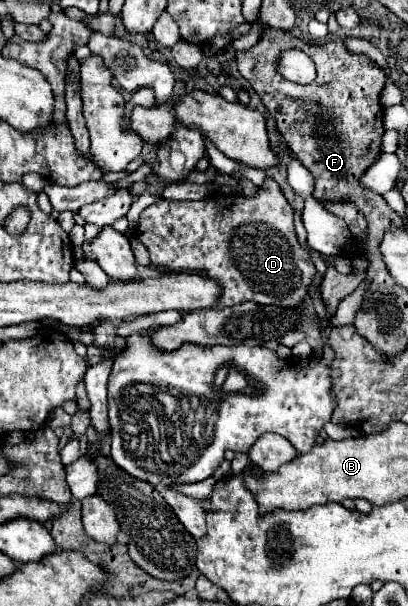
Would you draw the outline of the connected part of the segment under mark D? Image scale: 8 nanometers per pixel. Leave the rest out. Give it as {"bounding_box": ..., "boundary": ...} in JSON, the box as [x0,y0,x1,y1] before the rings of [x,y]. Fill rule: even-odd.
{"bounding_box":[137,177,315,307],"boundary":[[[267,177],[263,187],[257,189],[253,197],[235,195],[235,201],[225,195],[227,205],[217,205],[217,195],[209,195],[201,201],[169,201],[157,199],[149,205],[137,223],[137,239],[147,247],[153,265],[167,271],[197,271],[225,285],[223,297],[215,307],[231,307],[243,301],[255,301],[259,305],[299,305],[305,299],[311,279],[315,275],[315,265],[307,251],[301,249],[295,225],[293,209],[285,199],[281,187],[275,179]]]}

